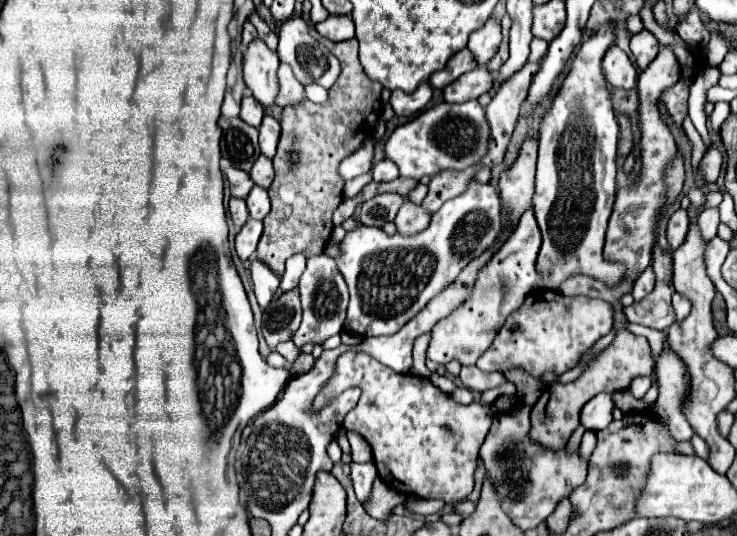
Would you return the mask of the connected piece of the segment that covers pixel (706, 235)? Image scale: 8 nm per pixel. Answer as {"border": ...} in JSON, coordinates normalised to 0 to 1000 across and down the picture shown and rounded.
{"border":[[[963,388],[947,399],[947,425],[953,437],[953,448],[966,448],[972,440],[977,407],[974,407],[974,388]]]}

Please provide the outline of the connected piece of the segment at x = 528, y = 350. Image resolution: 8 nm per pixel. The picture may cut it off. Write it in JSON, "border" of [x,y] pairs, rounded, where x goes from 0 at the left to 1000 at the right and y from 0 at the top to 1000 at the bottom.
{"border":[[[727,541],[716,549],[706,578],[687,593],[684,608],[673,623],[668,646],[654,660],[646,683],[657,694],[684,694],[692,687],[708,687],[725,705],[738,694],[765,698],[784,679],[784,668],[809,634],[830,616],[830,571],[820,560],[795,552],[763,552],[752,541]]]}

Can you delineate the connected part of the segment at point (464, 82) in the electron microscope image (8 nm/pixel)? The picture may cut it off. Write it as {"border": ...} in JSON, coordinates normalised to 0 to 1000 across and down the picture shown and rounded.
{"border":[[[649,123],[646,131],[632,134],[619,153],[608,157],[602,164],[602,187],[605,190],[635,190],[640,183],[654,179],[657,172],[665,172],[668,160],[670,160],[668,138],[657,123]]]}

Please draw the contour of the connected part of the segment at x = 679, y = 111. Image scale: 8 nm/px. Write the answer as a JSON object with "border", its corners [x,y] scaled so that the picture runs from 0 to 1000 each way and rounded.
{"border":[[[923,146],[923,153],[917,160],[912,160],[909,168],[904,168],[896,183],[896,190],[906,201],[915,231],[920,231],[920,235],[925,235],[925,224],[934,213],[934,194],[931,194],[934,190],[934,168],[936,164],[931,160],[928,146]]]}

